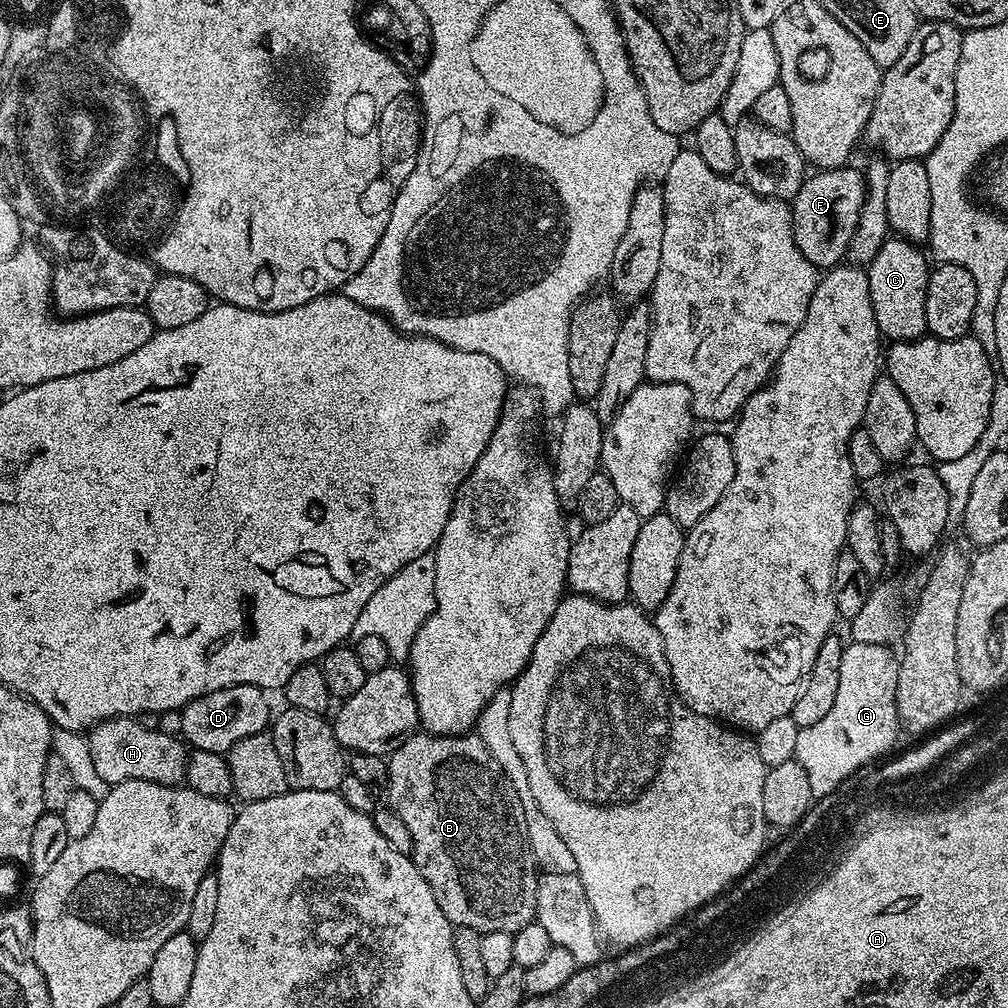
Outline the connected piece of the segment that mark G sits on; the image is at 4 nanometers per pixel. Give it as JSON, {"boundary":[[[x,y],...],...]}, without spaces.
{"boundary":[[[851,641],[845,645],[839,670],[837,697],[833,707],[817,723],[810,727],[800,728],[794,758],[806,770],[813,797],[820,798],[832,793],[844,780],[851,779],[858,771],[877,761],[878,756],[888,751],[894,744],[898,730],[897,714],[899,655],[889,645],[858,643]]]}

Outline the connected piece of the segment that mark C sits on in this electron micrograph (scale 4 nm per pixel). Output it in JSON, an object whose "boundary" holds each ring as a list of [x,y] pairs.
{"boundary":[[[889,238],[878,254],[867,265],[870,282],[870,302],[874,306],[874,318],[880,327],[881,337],[889,341],[919,340],[928,332],[926,326],[926,286],[930,271],[929,257],[919,252],[913,241]]]}

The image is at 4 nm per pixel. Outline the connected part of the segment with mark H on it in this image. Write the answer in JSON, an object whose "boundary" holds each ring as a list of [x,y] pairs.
{"boundary":[[[116,716],[113,720],[104,720],[87,733],[90,759],[98,776],[109,785],[127,780],[183,785],[189,753],[185,741],[140,723],[144,722],[131,716]]]}

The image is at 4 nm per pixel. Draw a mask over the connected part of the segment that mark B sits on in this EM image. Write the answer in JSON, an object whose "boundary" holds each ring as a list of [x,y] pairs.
{"boundary":[[[420,730],[413,734],[406,742],[398,745],[387,757],[387,762],[387,807],[394,809],[398,814],[398,818],[402,818],[402,822],[406,822],[406,830],[410,830],[410,838],[412,839],[412,850],[410,853],[412,861],[418,866],[422,878],[426,878],[430,890],[434,890],[434,898],[438,898],[438,906],[442,906],[442,914],[446,914],[448,921],[453,926],[473,928],[481,932],[481,934],[486,932],[514,933],[522,930],[522,926],[533,923],[536,918],[536,881],[538,879],[538,869],[536,859],[532,857],[530,842],[526,834],[526,814],[522,810],[522,802],[518,798],[514,786],[508,781],[508,776],[498,766],[498,762],[494,762],[494,758],[490,758],[490,750],[486,750],[486,746],[480,740],[480,737],[475,734],[433,736],[430,732]]]}

